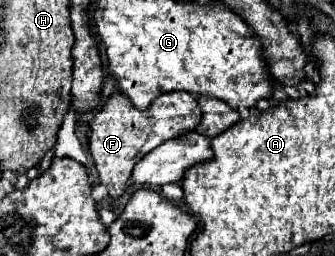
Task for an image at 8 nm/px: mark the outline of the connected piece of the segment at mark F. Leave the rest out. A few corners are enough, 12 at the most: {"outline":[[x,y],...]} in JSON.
{"outline":[[117,93],[95,111],[89,149],[113,199],[135,163],[197,129],[193,93],[147,111]]}

